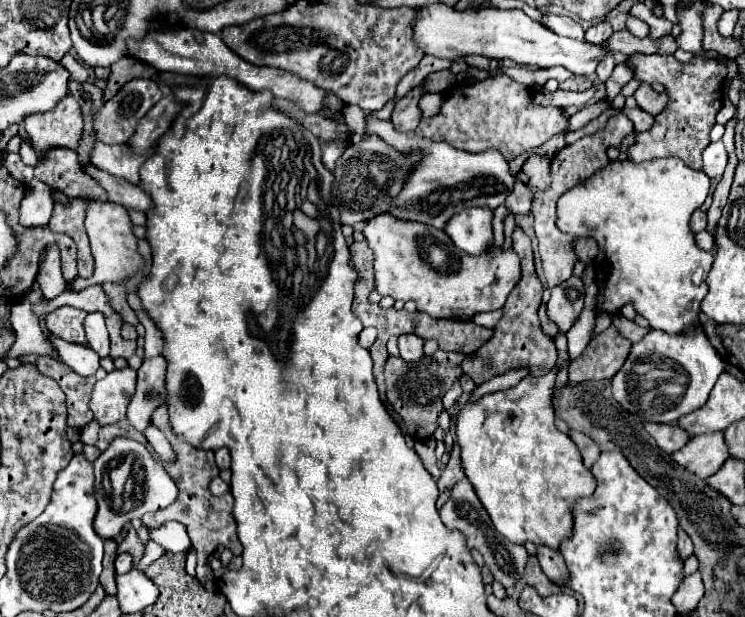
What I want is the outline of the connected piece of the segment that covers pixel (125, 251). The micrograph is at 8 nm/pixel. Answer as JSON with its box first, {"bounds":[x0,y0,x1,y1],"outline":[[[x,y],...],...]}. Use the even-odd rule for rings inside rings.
{"bounds":[66,201,145,291],"outline":[[[89,201],[87,203],[87,217],[85,229],[91,241],[91,253],[95,259],[95,273],[93,277],[83,279],[77,277],[71,282],[66,282],[67,290],[80,291],[89,286],[101,285],[107,281],[123,283],[137,275],[145,267],[145,259],[137,249],[137,237],[133,233],[133,223],[125,207],[117,203],[103,203],[103,201]]]}

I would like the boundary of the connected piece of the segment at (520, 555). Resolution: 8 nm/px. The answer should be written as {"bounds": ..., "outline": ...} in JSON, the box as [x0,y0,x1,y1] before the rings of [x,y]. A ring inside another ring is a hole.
{"bounds":[441,479,529,589],"outline":[[[467,479],[457,481],[455,487],[451,489],[451,497],[441,507],[441,519],[449,529],[457,529],[467,537],[467,547],[469,549],[481,551],[481,555],[485,559],[485,565],[493,573],[495,581],[499,581],[505,589],[513,587],[523,577],[523,571],[525,571],[525,565],[527,565],[527,559],[529,559],[525,547],[517,545],[517,543],[511,543],[511,541],[503,539],[501,533],[497,533],[497,529],[491,523],[491,517],[487,515],[487,511],[481,505],[473,485]]]}

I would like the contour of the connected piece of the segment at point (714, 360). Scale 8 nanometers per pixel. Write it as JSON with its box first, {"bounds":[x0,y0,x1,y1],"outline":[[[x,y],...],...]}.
{"bounds":[613,329,725,423],"outline":[[[701,329],[683,335],[649,331],[633,345],[625,365],[613,377],[613,397],[625,409],[641,413],[645,421],[677,423],[683,415],[705,405],[725,365]]]}

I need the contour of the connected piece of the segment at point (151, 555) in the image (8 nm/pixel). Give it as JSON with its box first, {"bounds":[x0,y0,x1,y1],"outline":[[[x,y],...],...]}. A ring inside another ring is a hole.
{"bounds":[133,540,165,570],"outline":[[[149,540],[145,546],[145,553],[139,565],[133,564],[133,568],[144,570],[155,560],[165,554],[165,550],[152,540]]]}

